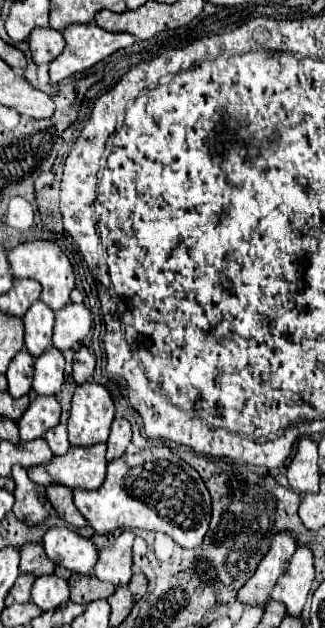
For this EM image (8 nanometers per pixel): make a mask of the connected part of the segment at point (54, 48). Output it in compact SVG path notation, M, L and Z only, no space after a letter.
M38 28L30 34L28 46L36 64L52 62L64 50L64 36L52 28Z

